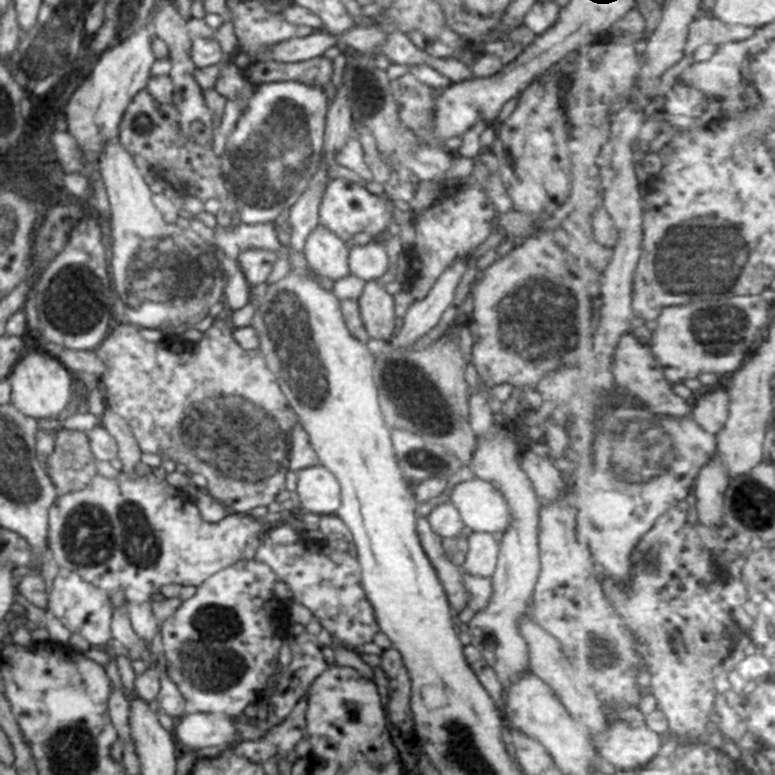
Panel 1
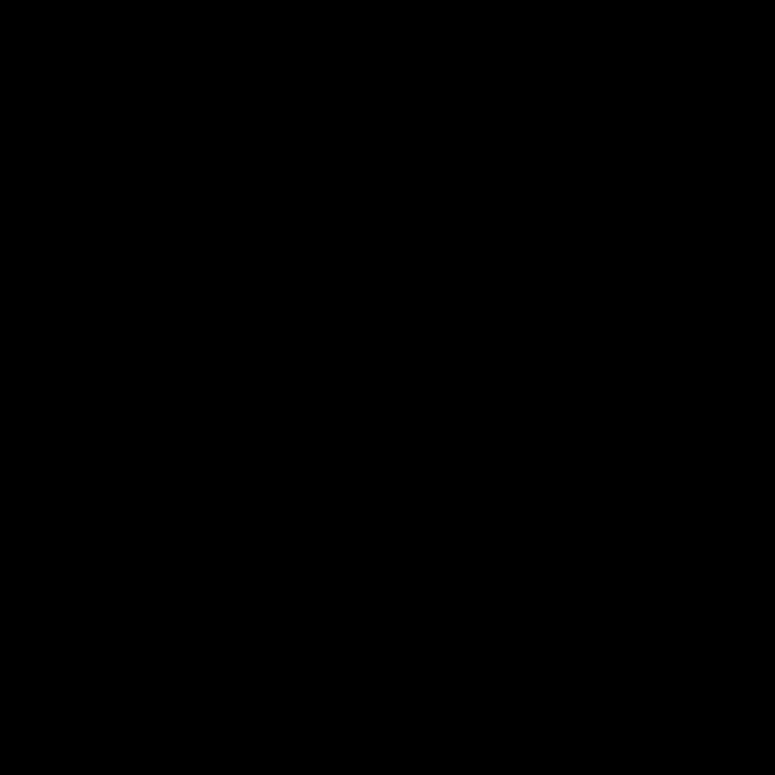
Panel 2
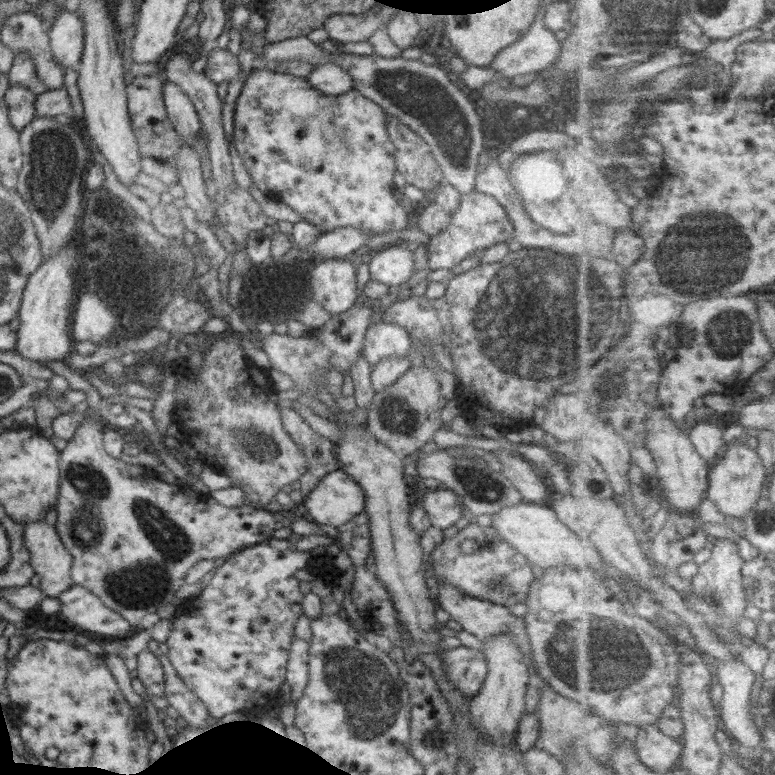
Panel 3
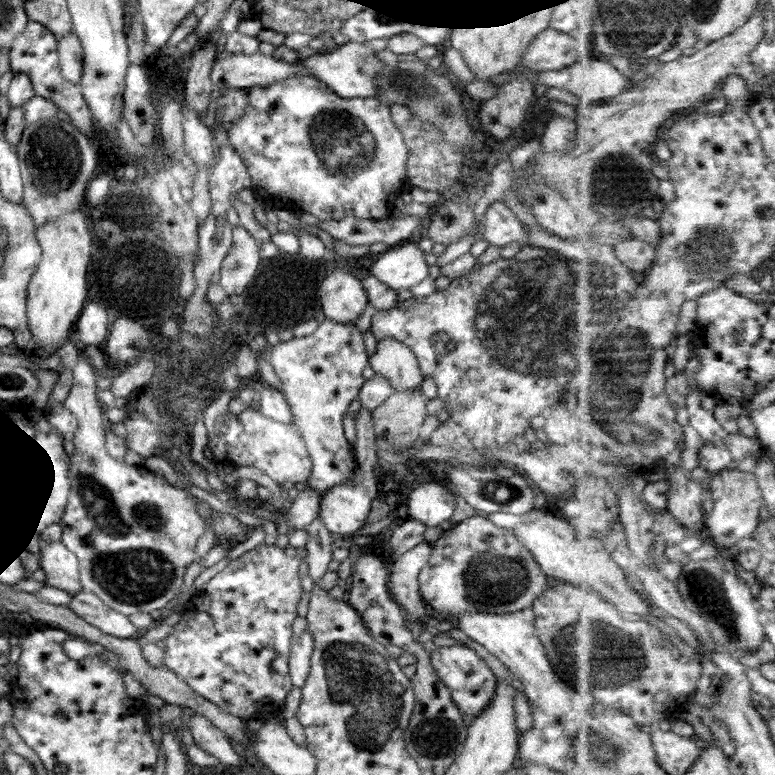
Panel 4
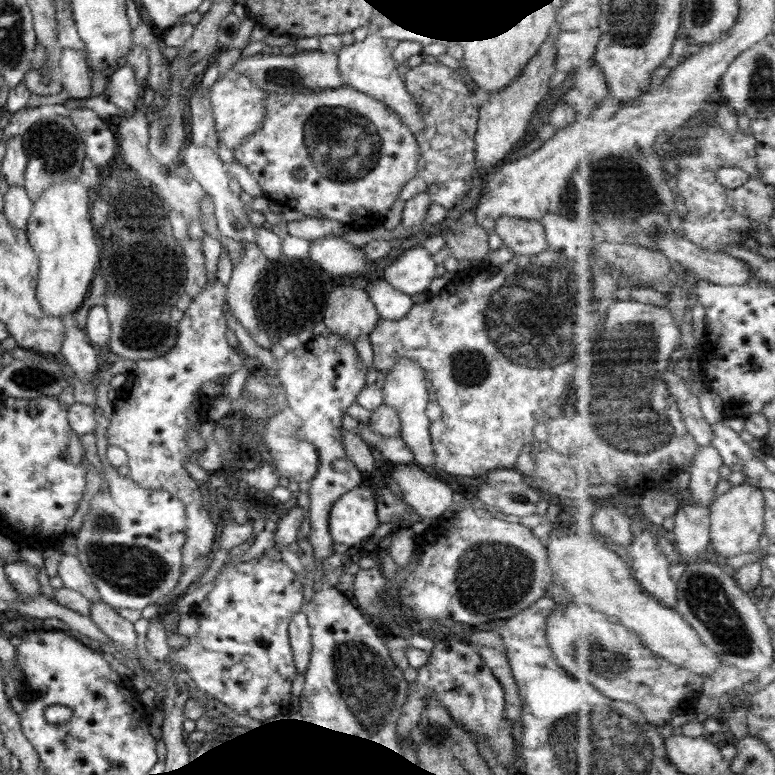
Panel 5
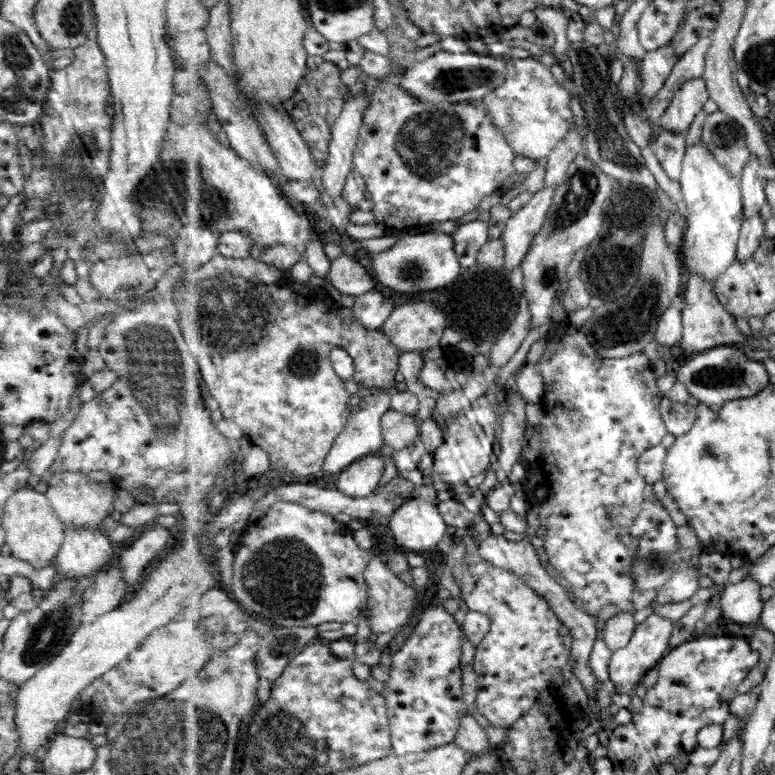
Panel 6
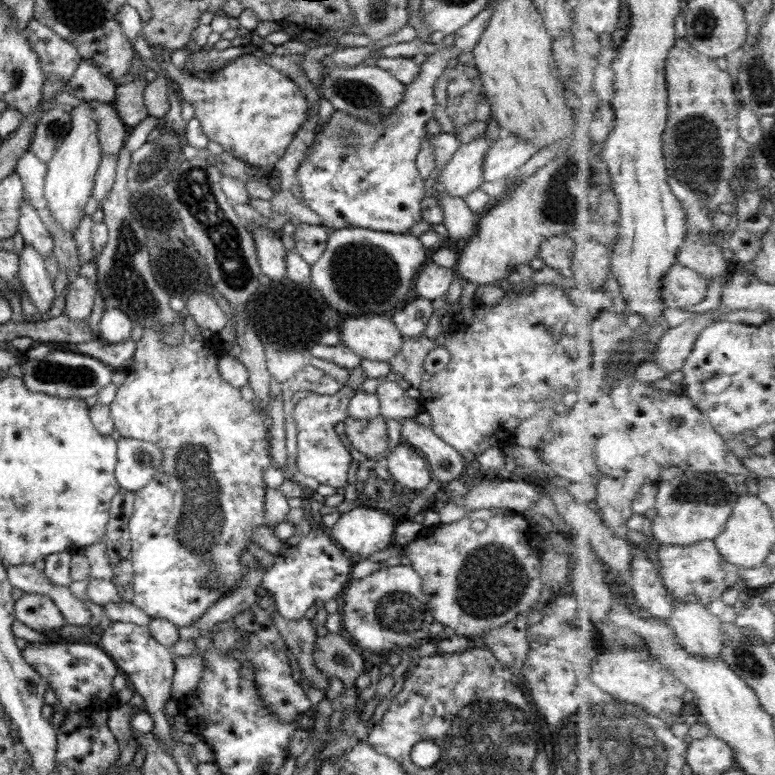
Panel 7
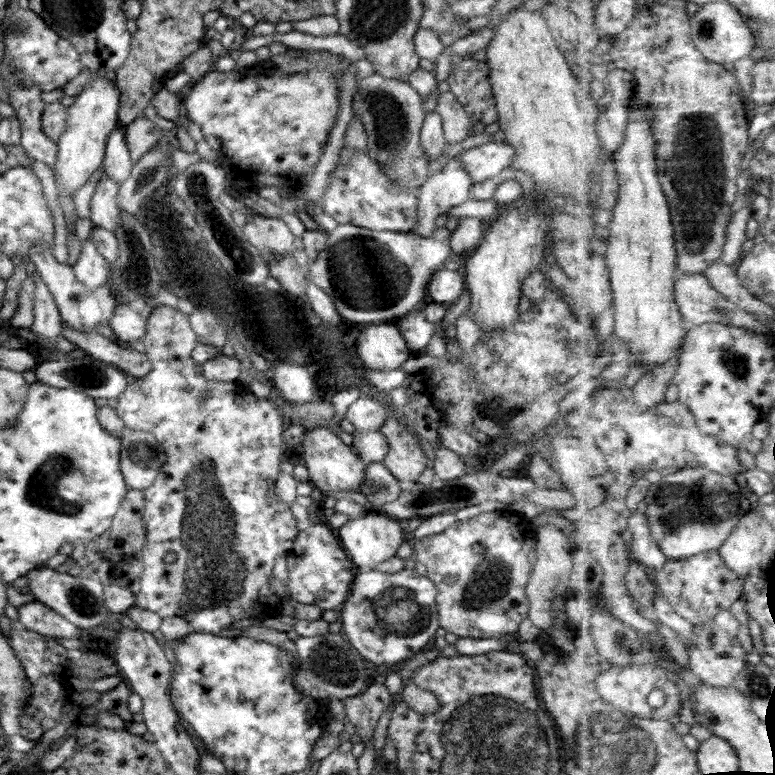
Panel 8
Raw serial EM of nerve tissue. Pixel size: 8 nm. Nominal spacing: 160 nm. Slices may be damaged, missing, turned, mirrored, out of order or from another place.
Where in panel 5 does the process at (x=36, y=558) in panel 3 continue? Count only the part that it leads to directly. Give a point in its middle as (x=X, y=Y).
(x=70, y=571)

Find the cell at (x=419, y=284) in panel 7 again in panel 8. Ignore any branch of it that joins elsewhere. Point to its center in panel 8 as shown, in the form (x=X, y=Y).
(x=446, y=286)

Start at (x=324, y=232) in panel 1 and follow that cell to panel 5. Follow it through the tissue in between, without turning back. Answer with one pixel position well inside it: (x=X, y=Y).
(x=349, y=314)

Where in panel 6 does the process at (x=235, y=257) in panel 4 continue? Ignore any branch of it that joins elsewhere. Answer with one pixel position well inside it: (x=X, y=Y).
(x=500, y=356)

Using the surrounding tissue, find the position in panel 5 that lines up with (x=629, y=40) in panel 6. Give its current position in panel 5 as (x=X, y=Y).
(x=145, y=40)

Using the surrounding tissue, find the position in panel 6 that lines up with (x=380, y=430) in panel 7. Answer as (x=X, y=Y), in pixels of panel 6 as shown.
(x=394, y=430)

